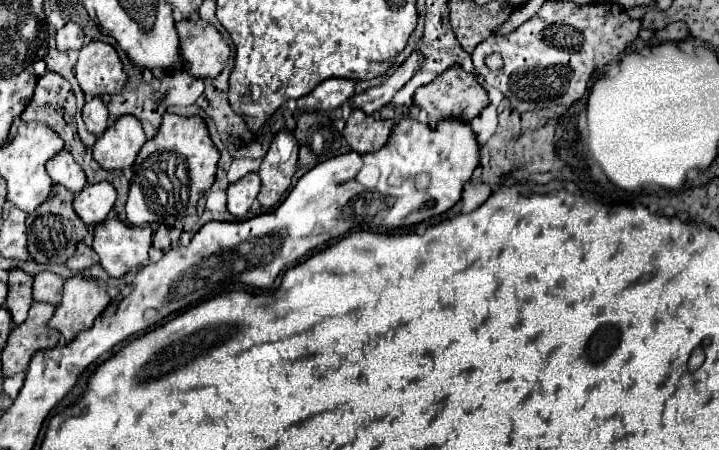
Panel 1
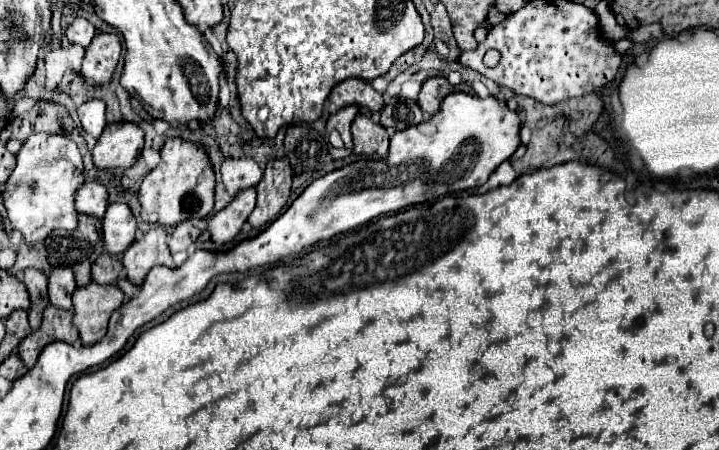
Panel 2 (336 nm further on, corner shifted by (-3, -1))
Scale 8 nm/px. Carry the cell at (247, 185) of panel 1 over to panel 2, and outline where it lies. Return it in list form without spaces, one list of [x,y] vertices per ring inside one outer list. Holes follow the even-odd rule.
[[[254,187],[238,193],[228,207],[224,207],[222,211],[218,211],[208,221],[210,239],[216,245],[224,245],[224,243],[232,241],[240,233],[242,225],[246,223],[248,215],[252,213],[254,205],[256,205],[256,189]]]

